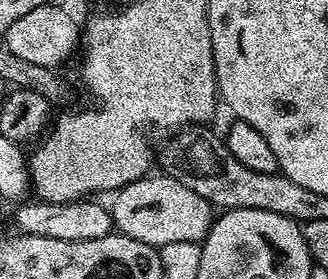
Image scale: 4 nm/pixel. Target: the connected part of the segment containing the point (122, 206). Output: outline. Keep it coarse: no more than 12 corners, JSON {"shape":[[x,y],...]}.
{"shape":[[167,175],[111,198],[112,224],[153,247],[203,242],[213,206]]}

